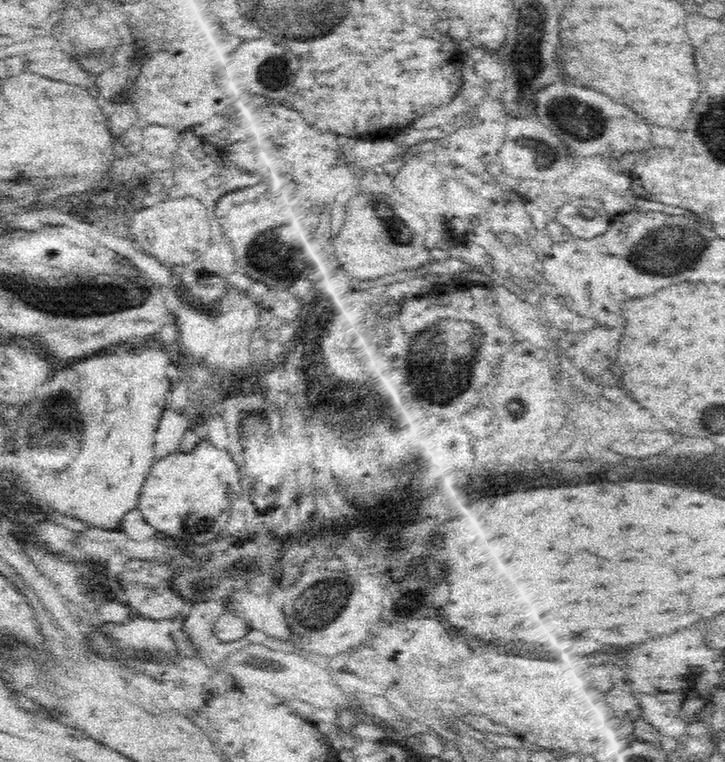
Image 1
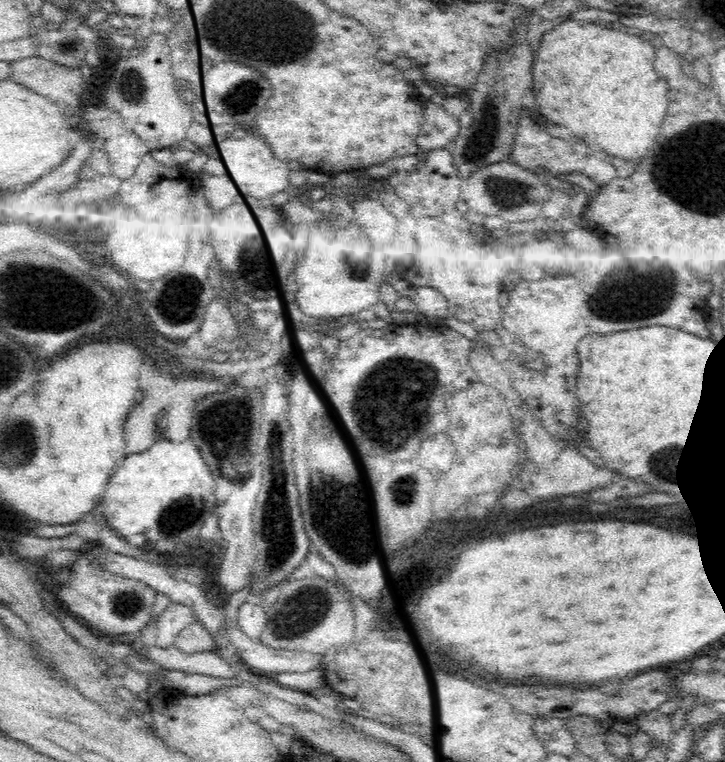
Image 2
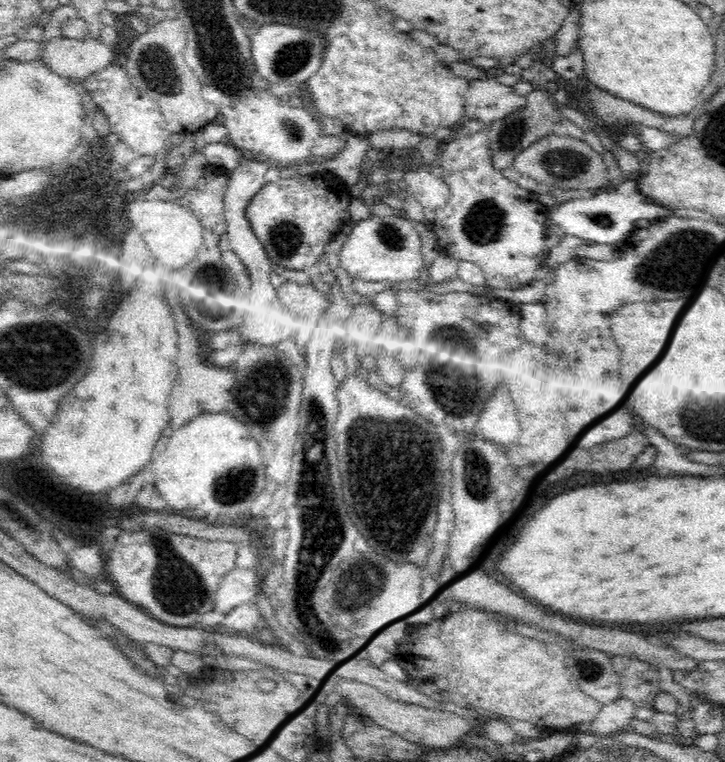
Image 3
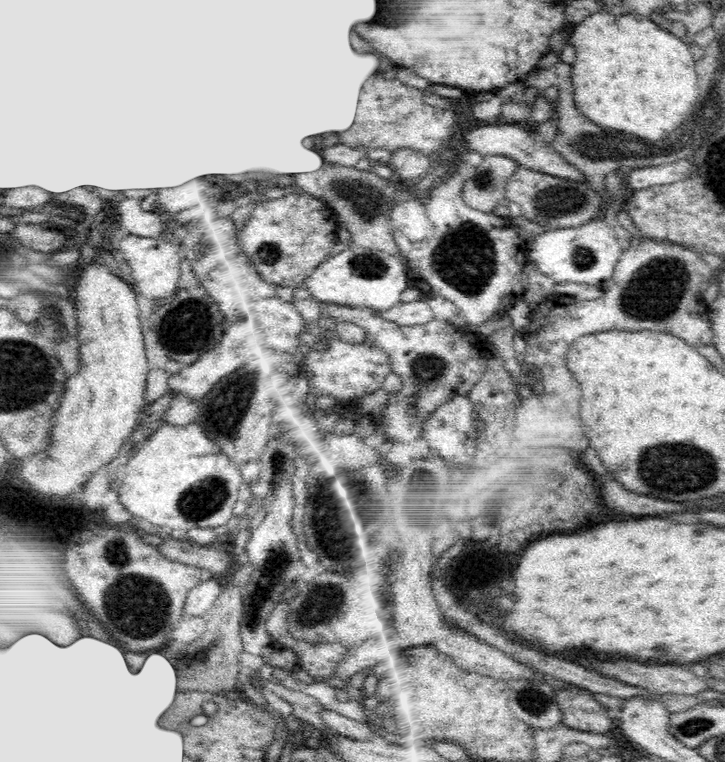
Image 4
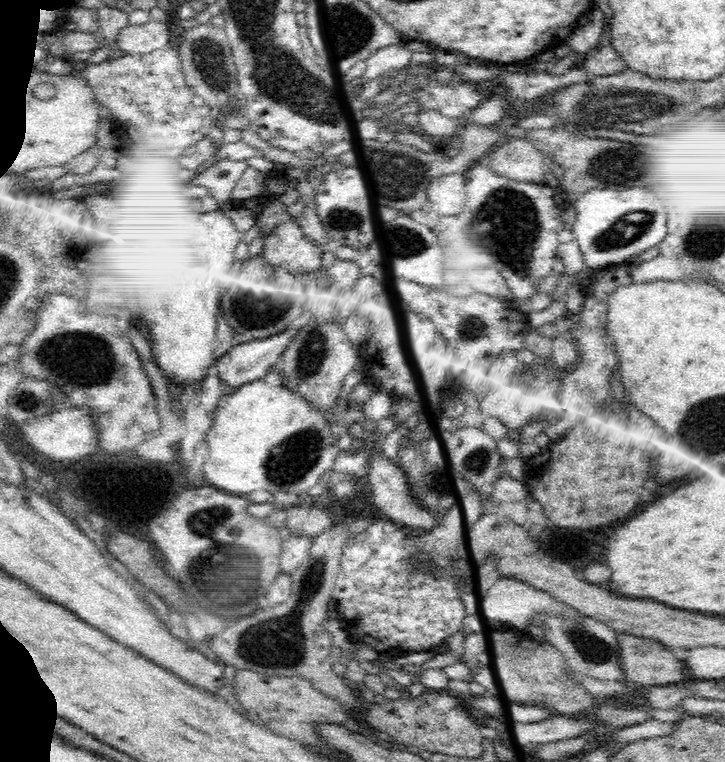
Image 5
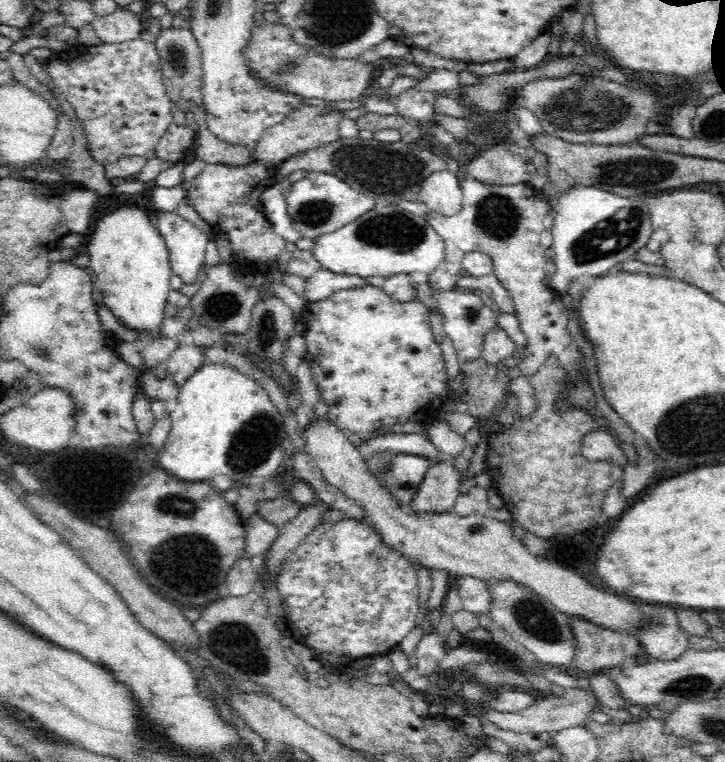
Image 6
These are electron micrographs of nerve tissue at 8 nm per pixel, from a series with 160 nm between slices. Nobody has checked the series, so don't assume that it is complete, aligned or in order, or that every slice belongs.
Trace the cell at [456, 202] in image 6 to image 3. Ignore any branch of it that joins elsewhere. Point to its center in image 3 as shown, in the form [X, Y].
[432, 192]

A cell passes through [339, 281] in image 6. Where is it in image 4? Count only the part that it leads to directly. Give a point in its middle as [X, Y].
[437, 361]

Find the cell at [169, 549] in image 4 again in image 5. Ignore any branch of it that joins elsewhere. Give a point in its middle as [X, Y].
[306, 521]

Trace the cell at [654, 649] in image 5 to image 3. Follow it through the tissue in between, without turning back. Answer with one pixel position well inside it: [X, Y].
[640, 682]

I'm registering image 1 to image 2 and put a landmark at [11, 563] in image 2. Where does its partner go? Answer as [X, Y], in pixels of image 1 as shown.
[54, 551]

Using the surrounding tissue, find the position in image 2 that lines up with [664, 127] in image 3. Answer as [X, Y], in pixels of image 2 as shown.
[620, 157]

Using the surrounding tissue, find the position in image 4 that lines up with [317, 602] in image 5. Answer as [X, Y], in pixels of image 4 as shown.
[233, 631]

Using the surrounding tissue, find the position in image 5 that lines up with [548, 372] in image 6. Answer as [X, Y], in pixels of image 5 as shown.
[564, 374]

